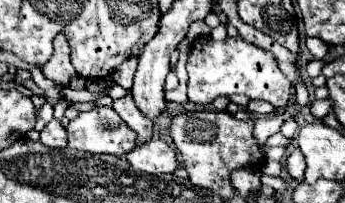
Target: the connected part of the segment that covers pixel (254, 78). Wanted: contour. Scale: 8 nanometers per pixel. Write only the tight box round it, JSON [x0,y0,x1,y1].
[188,37,292,109]

